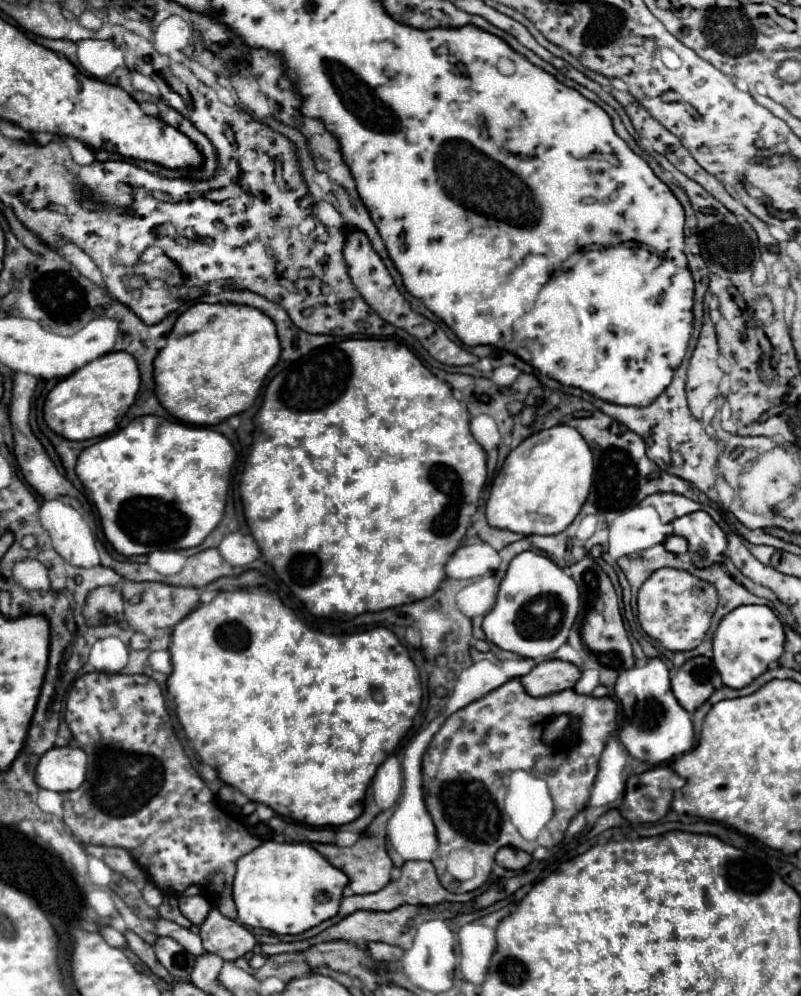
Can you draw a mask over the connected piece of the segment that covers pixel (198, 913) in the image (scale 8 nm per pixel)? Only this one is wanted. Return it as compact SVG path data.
M200 894L198 896L180 896L182 914L196 926L200 926L206 920L210 908L212 906L210 906L210 900L206 896L200 896Z

